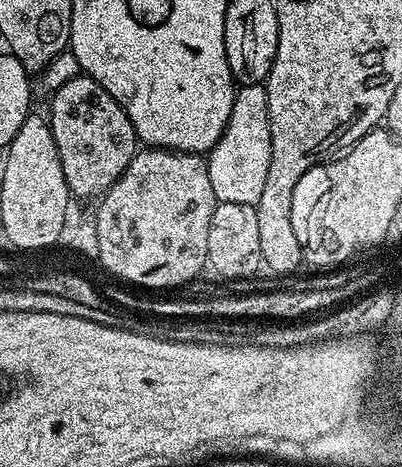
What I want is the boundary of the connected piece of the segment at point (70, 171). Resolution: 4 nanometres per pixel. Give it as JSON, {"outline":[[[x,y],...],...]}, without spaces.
{"outline":[[[89,76],[69,79],[60,89],[50,94],[49,120],[53,131],[53,143],[57,143],[57,155],[61,159],[61,171],[65,171],[65,183],[72,198],[98,199],[108,193],[113,183],[129,167],[137,152],[137,138],[129,115]]]}

